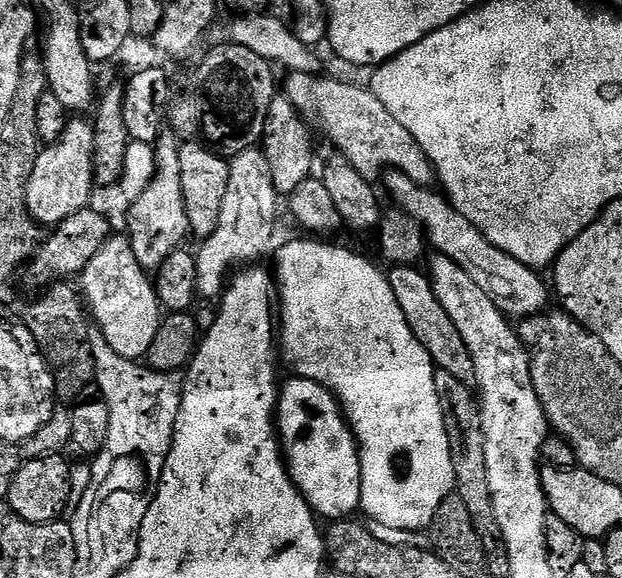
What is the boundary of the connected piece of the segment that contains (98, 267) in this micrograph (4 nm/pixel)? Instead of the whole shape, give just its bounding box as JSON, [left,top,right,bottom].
[79,235,163,361]

